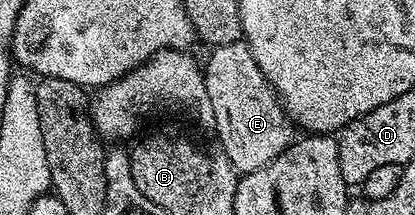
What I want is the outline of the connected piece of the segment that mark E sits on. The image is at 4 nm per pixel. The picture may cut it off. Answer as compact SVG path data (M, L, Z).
M242 40L231 42L229 45L221 45L211 48L207 64L202 65L205 78L205 90L209 94L209 106L211 107L210 119L215 120L215 132L219 135L218 147L221 149L227 161L230 162L236 173L252 172L258 168L266 168L269 162L278 160L279 155L296 139L297 132L271 84L261 74L257 62L253 62L253 54L249 46Z

